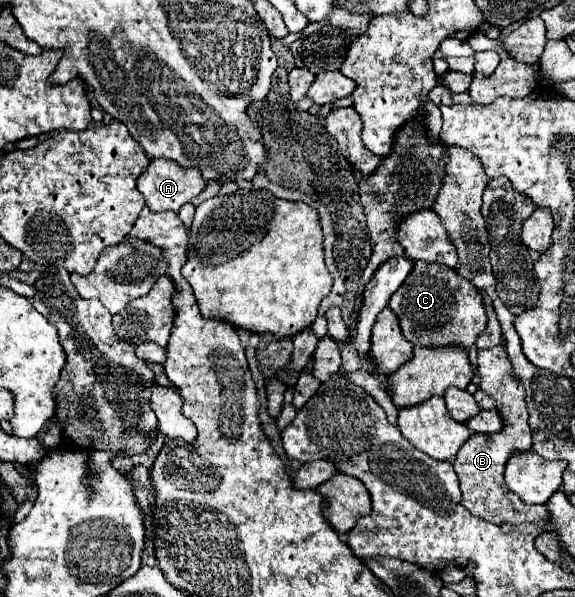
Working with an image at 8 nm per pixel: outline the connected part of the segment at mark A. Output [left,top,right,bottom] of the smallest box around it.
[136,159,206,211]

